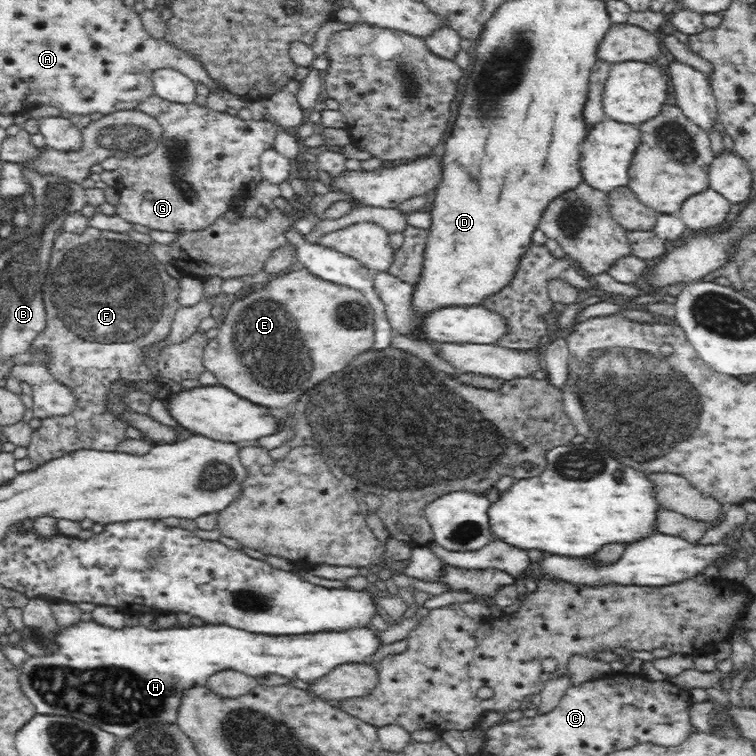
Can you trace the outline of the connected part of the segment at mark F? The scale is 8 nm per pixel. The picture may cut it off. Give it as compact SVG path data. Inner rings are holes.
M87 227L84 232L80 234L67 233L64 230L59 236L55 236L53 242L53 250L51 251L51 262L48 266L46 286L43 288L43 297L46 309L46 330L42 331L42 334L38 334L36 340L30 346L30 349L23 353L24 358L27 362L30 362L31 354L37 350L50 351L50 366L51 373L53 374L54 380L57 384L65 386L76 399L76 406L74 410L68 415L60 415L59 417L53 417L51 420L42 420L42 425L37 430L33 430L31 441L29 442L27 450L29 451L28 456L26 456L24 461L16 460L16 469L20 473L30 473L37 470L40 466L48 464L48 462L53 462L56 458L61 458L68 453L74 452L75 450L82 449L94 449L99 451L116 451L117 446L126 439L125 431L128 425L120 423L118 420L114 419L114 416L110 415L106 411L106 394L110 390L109 386L116 379L124 379L128 381L145 381L154 379L151 372L143 365L141 361L143 356L143 350L152 342L156 342L160 338L164 338L170 331L170 327L173 323L173 318L176 318L176 314L180 312L182 307L180 304L180 290L182 290L182 285L180 285L180 280L172 280L167 278L162 272L161 267L159 267L158 262L154 259L152 254L148 250L148 245L134 241L128 235L128 233L116 233L112 231L104 231L94 227Z

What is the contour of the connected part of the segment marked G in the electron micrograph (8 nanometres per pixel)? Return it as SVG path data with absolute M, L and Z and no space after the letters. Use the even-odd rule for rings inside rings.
M154 94L139 102L133 110L155 118L161 126L161 135L152 153L141 157L127 155L120 159L117 170L121 178L115 186L120 199L115 208L118 216L132 224L148 226L151 230L206 230L229 210L232 201L248 196L248 183L260 178L259 162L262 153L273 149L276 136L286 129L282 128L282 125L278 126L276 122L272 123L268 118L242 120L237 116L214 111L195 103L183 105L165 101Z

